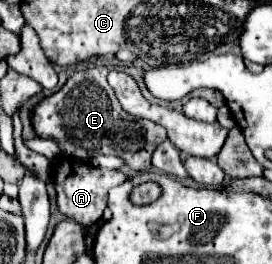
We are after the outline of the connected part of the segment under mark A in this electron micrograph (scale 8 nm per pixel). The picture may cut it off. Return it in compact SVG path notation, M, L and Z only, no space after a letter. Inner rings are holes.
M62 159L54 173L54 187L56 187L56 199L58 199L58 211L66 215L68 219L74 219L82 225L94 225L98 219L102 219L102 213L106 209L108 191L114 185L124 183L128 177L122 171L110 171L102 167L94 167L86 161L74 161L74 159Z

